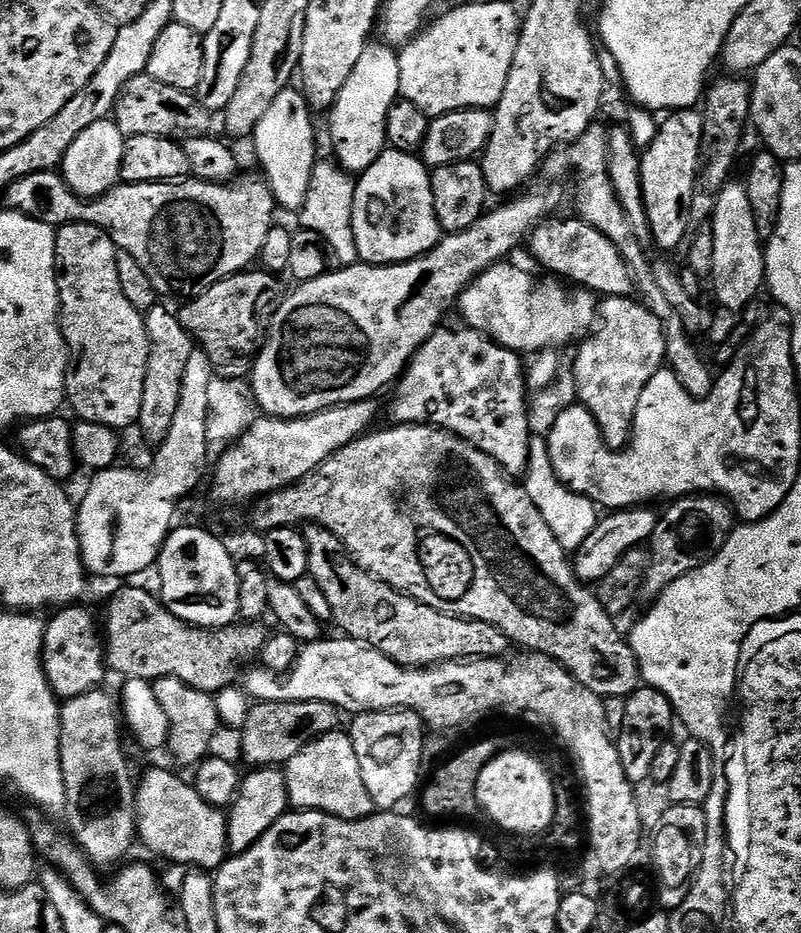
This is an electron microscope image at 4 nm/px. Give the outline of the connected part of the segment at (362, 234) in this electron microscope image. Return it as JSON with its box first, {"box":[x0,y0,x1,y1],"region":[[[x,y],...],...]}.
{"box":[352,150,442,264],"region":[[[385,150],[368,169],[359,173],[354,190],[352,225],[360,260],[366,264],[401,264],[407,260],[416,260],[440,243],[442,233],[434,210],[430,169],[419,155]]]}

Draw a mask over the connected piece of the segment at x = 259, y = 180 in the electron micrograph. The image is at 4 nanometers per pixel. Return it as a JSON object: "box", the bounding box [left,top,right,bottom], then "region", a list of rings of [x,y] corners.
{"box":[2,170,278,302],"region":[[[38,170],[36,174],[26,174],[26,178],[18,178],[5,189],[2,193],[4,199],[3,207],[9,212],[21,212],[24,216],[34,218],[38,222],[46,222],[51,228],[61,228],[67,224],[93,224],[101,228],[108,237],[114,241],[117,249],[126,254],[130,254],[130,258],[138,261],[138,266],[142,266],[142,270],[146,270],[146,275],[150,278],[150,282],[154,282],[154,290],[157,297],[164,296],[181,296],[181,301],[187,302],[194,296],[201,296],[206,290],[210,290],[210,286],[214,286],[218,282],[222,282],[226,278],[238,275],[239,272],[251,269],[253,265],[260,259],[260,251],[262,250],[262,242],[266,242],[266,234],[270,234],[270,230],[274,226],[272,220],[278,213],[278,205],[268,181],[263,175],[244,176],[240,174],[231,182],[213,182],[210,180],[197,180],[195,178],[185,178],[179,182],[165,182],[162,184],[125,184],[117,183],[116,187],[111,188],[105,196],[97,196],[95,198],[85,198],[76,193],[70,185],[64,181],[63,175],[56,170]]]}

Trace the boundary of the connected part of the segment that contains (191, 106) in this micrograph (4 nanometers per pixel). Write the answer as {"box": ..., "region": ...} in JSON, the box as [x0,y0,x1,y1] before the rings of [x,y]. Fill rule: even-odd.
{"box":[114,72,213,138],"region":[[[147,72],[138,74],[138,78],[130,78],[126,82],[122,94],[118,94],[118,102],[114,113],[114,122],[125,138],[129,136],[166,136],[169,138],[187,138],[189,136],[206,136],[213,131],[213,113],[202,106],[195,95],[182,90],[174,90],[174,86],[165,86],[158,78],[150,78]]]}

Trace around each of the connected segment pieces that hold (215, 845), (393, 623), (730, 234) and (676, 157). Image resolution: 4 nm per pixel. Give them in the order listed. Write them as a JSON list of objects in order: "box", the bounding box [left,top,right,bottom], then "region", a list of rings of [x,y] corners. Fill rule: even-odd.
[{"box":[136,768,228,870],"region":[[[152,768],[144,777],[139,777],[136,784],[136,830],[139,843],[145,844],[156,856],[164,860],[173,860],[176,864],[215,870],[221,868],[228,859],[228,817],[225,809],[210,806],[198,794],[191,783],[188,784],[180,776],[167,772],[164,768]]]},{"box":[303,524,510,668],"region":[[[309,524],[303,529],[306,538],[306,550],[310,554],[308,575],[322,586],[322,594],[330,602],[332,620],[341,628],[345,637],[360,640],[372,648],[377,648],[388,658],[407,668],[427,668],[430,664],[441,664],[446,660],[466,660],[481,656],[503,657],[509,651],[510,641],[503,632],[481,620],[466,620],[463,616],[451,616],[449,612],[439,612],[430,606],[420,604],[412,596],[406,596],[389,584],[364,572],[354,563],[352,557],[344,551],[342,542],[330,530],[320,524]]]},{"box":[710,182,766,314],"region":[[[729,182],[721,190],[710,221],[714,234],[714,270],[710,277],[716,300],[728,312],[740,314],[751,299],[761,295],[766,284],[762,234],[756,225],[752,203],[743,183]]]},{"box":[640,110,703,250],"region":[[[677,110],[663,117],[657,130],[657,137],[648,148],[643,149],[640,157],[640,173],[642,174],[642,192],[644,209],[648,214],[648,228],[651,239],[656,239],[660,248],[676,250],[680,247],[683,235],[686,234],[688,211],[694,195],[696,178],[701,170],[703,132],[703,114],[700,110]]]}]

